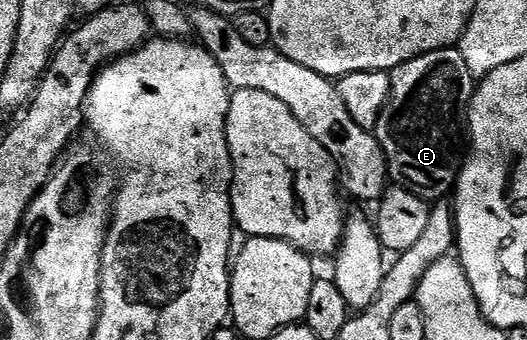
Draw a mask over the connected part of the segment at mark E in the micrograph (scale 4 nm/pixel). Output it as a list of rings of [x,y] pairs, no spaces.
[[[459,46],[422,53],[422,57],[406,61],[390,74],[390,97],[382,109],[382,117],[378,119],[374,132],[388,162],[388,178],[395,186],[406,188],[419,199],[443,200],[453,194],[455,185],[460,180],[460,170],[464,168],[470,154],[468,108],[472,105],[472,94],[478,86],[477,80],[472,78],[470,68],[466,66],[466,57],[462,57]]]

